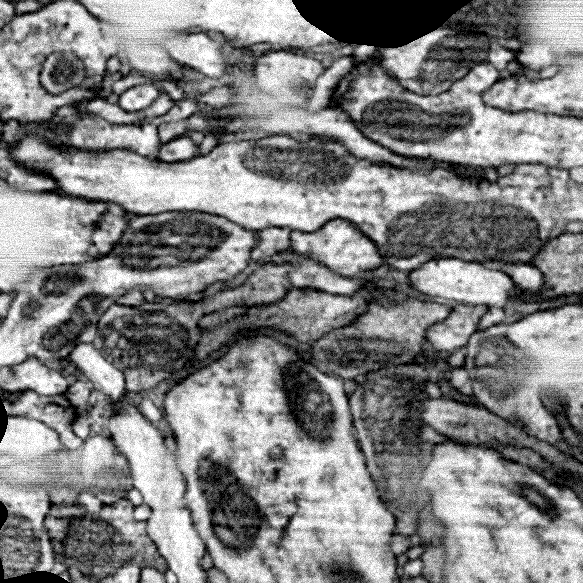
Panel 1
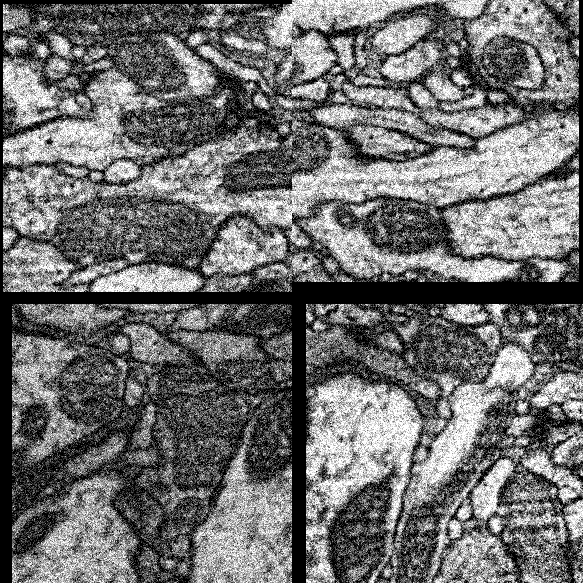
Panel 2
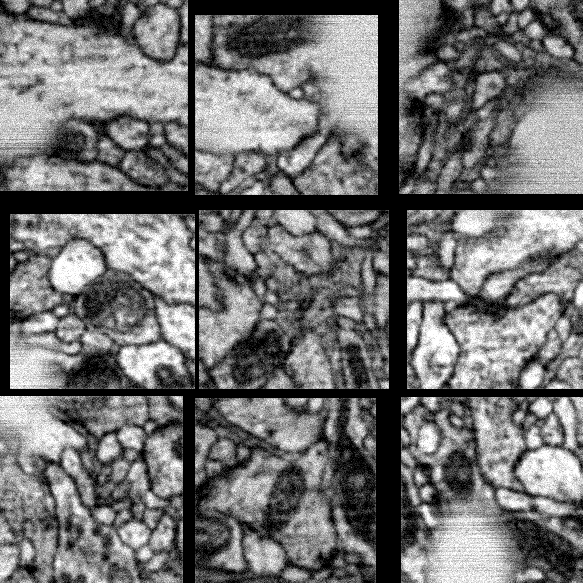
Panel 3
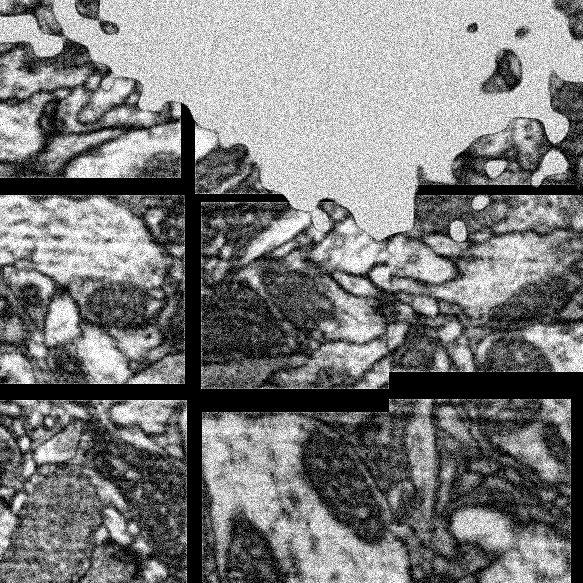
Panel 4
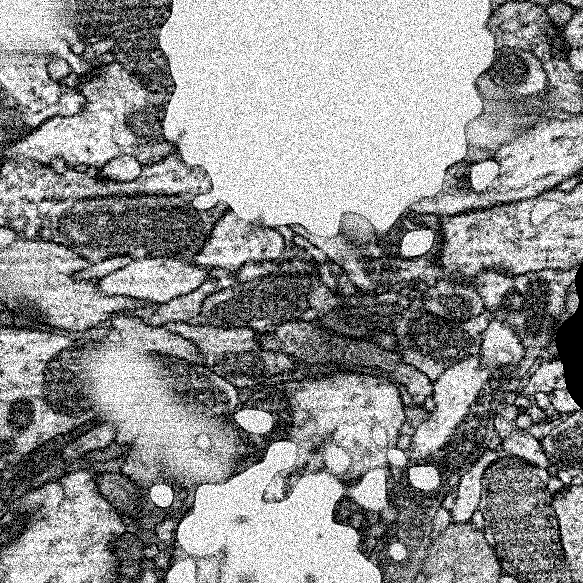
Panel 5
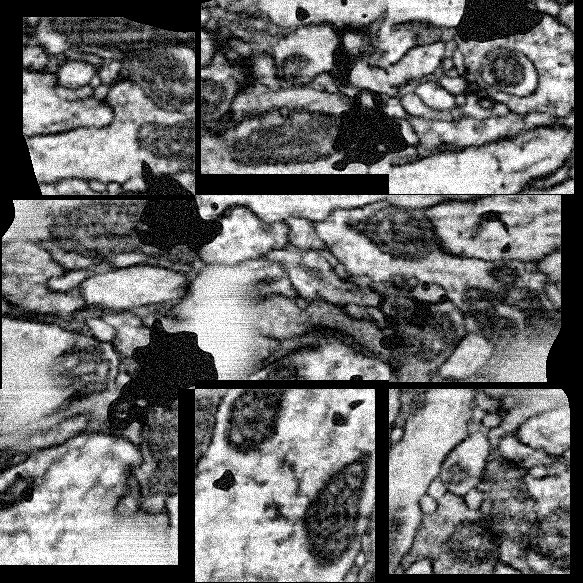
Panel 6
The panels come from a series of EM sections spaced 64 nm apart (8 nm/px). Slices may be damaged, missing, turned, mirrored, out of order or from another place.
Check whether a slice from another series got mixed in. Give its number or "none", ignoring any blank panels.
3

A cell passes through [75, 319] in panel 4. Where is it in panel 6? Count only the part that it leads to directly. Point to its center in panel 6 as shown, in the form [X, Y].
[473, 353]

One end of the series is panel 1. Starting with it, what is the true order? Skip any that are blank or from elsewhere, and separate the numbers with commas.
1, 6, 2, 5, 4

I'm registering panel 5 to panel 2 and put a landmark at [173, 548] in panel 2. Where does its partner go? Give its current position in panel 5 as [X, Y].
[161, 536]

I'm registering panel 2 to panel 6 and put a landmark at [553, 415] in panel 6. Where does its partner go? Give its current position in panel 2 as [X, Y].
[580, 436]

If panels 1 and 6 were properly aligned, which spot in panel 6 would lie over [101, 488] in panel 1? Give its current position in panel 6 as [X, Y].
[468, 479]

